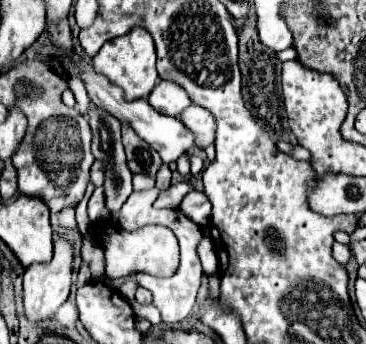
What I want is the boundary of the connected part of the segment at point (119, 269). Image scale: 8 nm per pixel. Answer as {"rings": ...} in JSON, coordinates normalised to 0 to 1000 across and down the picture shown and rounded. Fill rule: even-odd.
{"rings":[[[254,651],[260,686],[292,686],[287,709],[287,802],[336,808],[358,791],[402,791],[418,802],[473,802],[489,779],[484,686],[445,657],[396,657],[374,674],[347,674],[314,651]]]}

